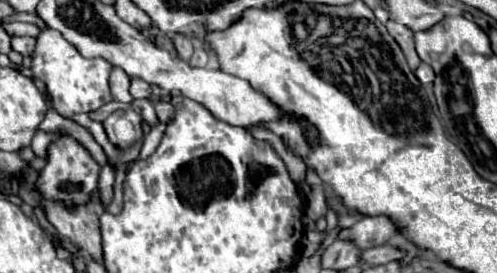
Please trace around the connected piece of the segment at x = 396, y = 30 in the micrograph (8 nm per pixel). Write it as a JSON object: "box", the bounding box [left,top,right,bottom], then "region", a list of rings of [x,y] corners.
{"box":[385,22,419,70],"region":[[[387,22],[385,24],[387,26],[387,32],[397,40],[397,44],[401,46],[401,50],[403,50],[403,54],[405,54],[405,58],[407,58],[407,62],[409,62],[409,66],[415,70],[417,66],[419,66],[419,56],[417,56],[417,52],[415,52],[415,44],[413,44],[413,32],[407,28],[407,26],[403,26],[403,24],[397,24],[397,22]]]}

